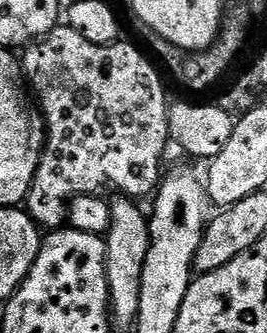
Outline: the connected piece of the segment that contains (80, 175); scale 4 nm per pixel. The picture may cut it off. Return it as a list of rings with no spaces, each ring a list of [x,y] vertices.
[[[58,24],[50,34],[26,45],[20,55],[24,81],[37,93],[37,102],[45,113],[45,145],[33,177],[27,199],[27,213],[37,225],[52,232],[67,222],[67,204],[79,196],[100,195],[110,186],[118,195],[141,200],[144,194],[152,195],[162,177],[161,157],[165,145],[170,145],[165,86],[161,83],[162,71],[153,67],[154,59],[144,49],[132,46],[126,40],[111,44],[91,44],[79,36],[68,24]]]

